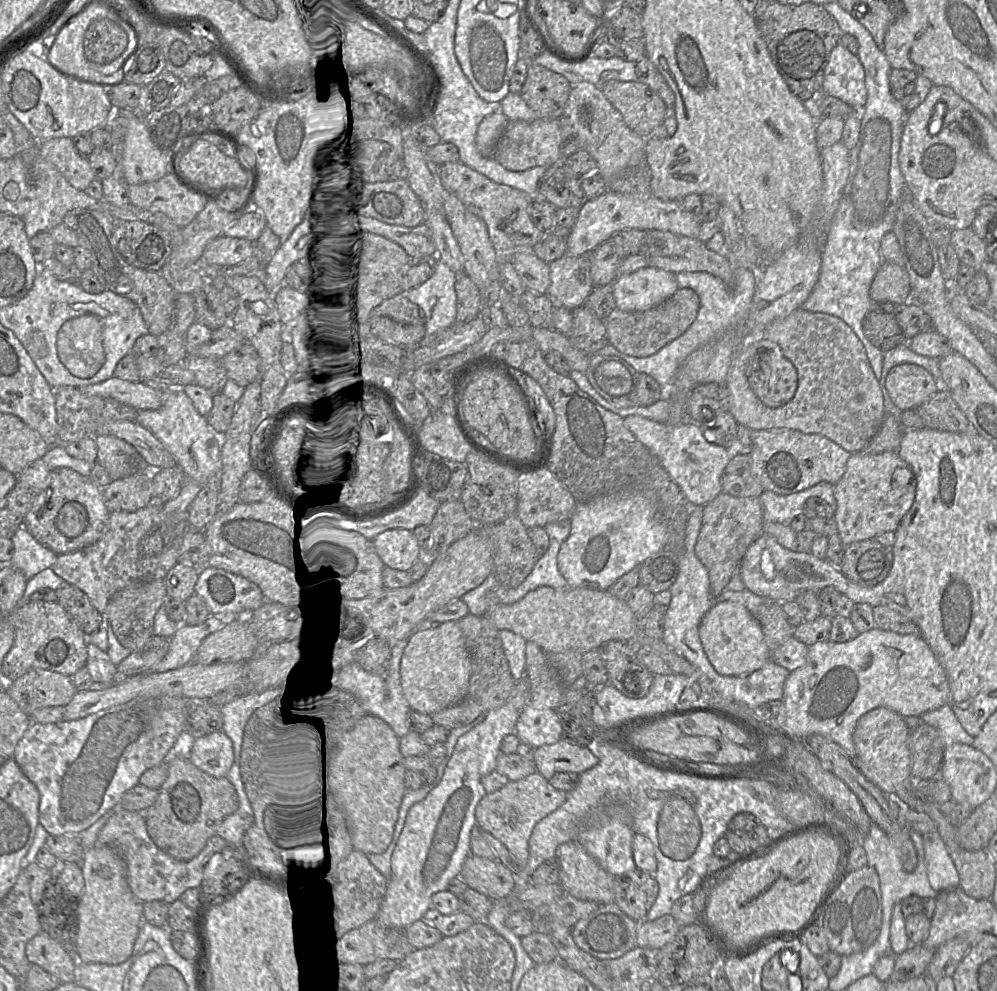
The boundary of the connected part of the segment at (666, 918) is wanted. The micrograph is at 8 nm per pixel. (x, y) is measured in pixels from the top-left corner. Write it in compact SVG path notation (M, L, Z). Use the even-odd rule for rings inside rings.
M666 914L653 921L638 922L636 944L638 947L658 948L670 942L681 926L671 916Z

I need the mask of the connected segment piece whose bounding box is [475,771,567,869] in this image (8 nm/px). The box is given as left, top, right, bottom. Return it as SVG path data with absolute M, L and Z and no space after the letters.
M539 772L517 781L509 781L496 792L486 794L475 810L476 824L499 840L513 855L520 868L529 858L529 839L534 826L557 810L567 798L567 792L555 789Z

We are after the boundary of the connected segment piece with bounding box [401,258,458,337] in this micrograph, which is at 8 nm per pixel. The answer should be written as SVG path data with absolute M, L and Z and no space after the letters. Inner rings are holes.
M437 258L433 275L423 284L410 289L405 293L405 296L414 304L419 306L425 315L425 337L430 336L444 328L447 328L456 322L457 314L457 295L455 291L455 282L458 273L449 268L443 261Z

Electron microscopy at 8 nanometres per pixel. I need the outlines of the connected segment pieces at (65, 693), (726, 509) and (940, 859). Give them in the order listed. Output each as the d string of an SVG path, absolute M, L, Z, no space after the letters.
M32 669L7 683L6 693L27 715L43 707L67 705L76 694L69 676L44 669Z
M721 492L703 506L702 524L694 552L708 571L713 597L718 597L725 590L748 547L762 534L763 524L763 509L758 498L735 497Z
M939 833L920 834L922 834L927 877L931 887L937 892L959 887L958 873Z

